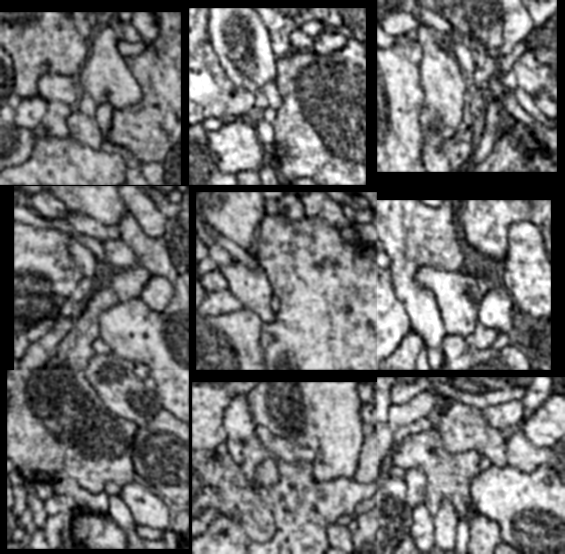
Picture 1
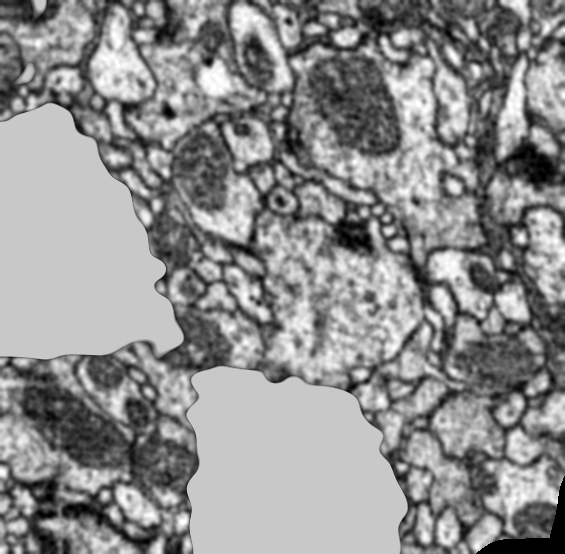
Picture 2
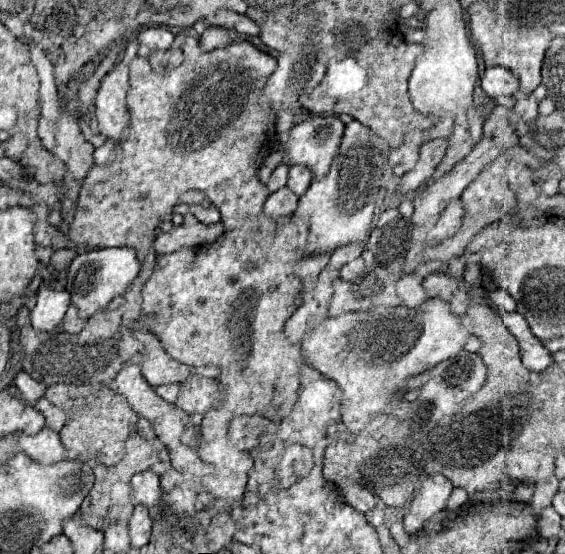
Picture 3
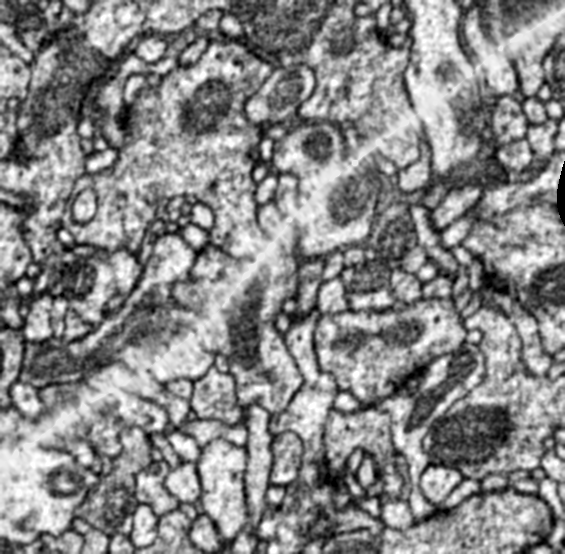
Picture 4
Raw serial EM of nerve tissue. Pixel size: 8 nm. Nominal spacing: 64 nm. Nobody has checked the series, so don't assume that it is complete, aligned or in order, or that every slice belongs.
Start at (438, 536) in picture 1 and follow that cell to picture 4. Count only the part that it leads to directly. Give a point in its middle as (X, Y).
(120, 546)

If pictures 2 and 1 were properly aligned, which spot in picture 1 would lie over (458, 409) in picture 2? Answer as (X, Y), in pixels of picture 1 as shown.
(457, 416)

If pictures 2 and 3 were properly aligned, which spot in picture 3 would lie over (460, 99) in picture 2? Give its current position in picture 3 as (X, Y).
(104, 99)

